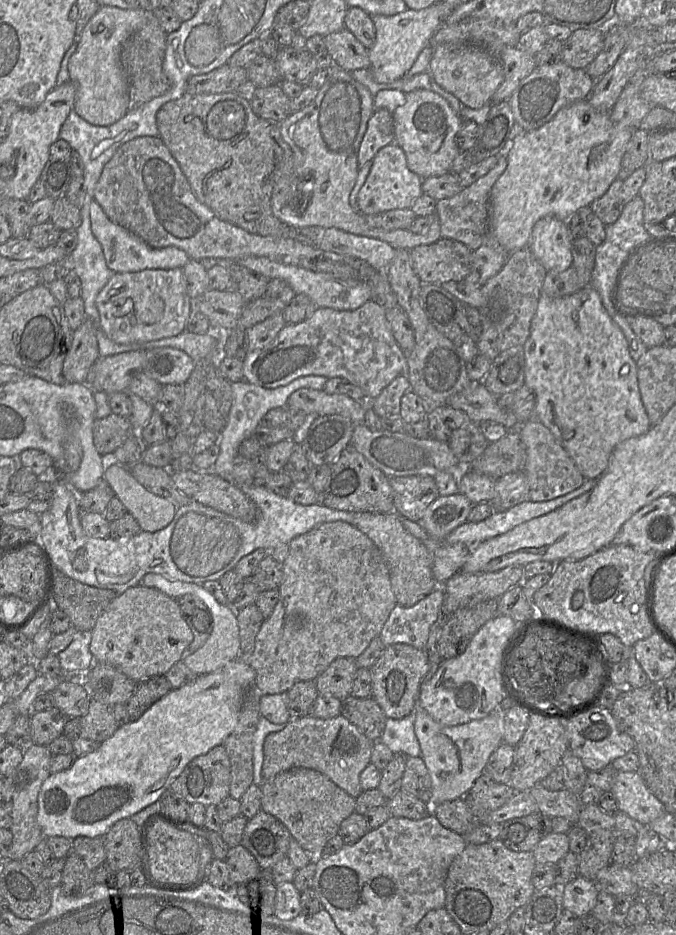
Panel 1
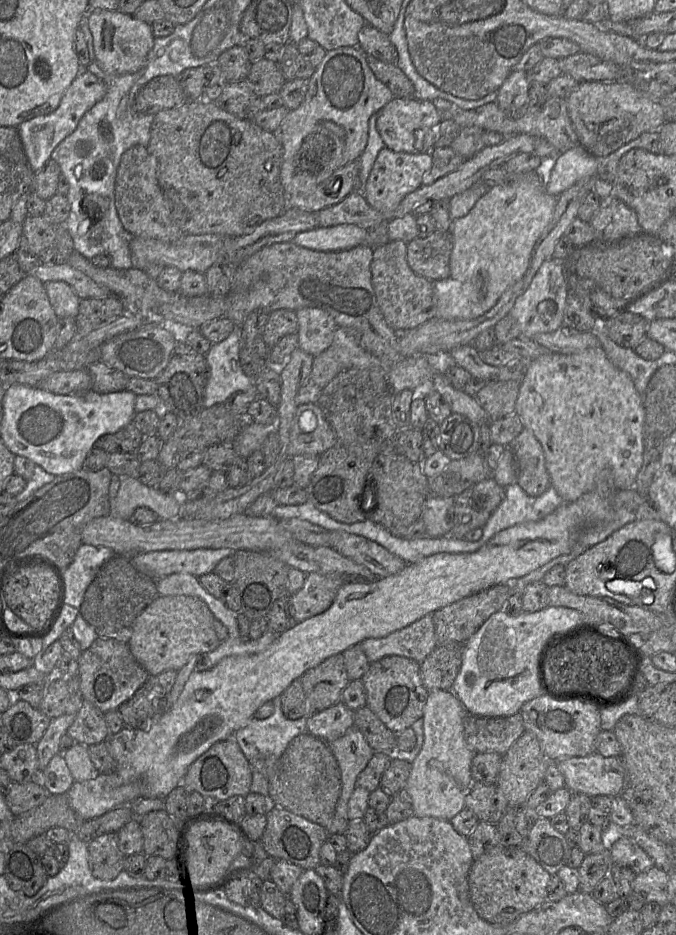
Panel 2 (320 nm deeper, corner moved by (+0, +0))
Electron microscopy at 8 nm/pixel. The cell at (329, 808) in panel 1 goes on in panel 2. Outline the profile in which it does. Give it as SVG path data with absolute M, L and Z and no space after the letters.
M304 733L294 738L272 768L266 767L268 799L271 805L284 808L326 828L341 794L341 772L328 743Z

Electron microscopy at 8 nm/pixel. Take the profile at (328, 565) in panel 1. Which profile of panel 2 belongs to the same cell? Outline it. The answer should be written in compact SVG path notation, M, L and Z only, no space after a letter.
M306 574L302 588L288 597L291 621L299 623L325 612L348 577L340 574Z

